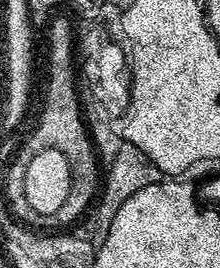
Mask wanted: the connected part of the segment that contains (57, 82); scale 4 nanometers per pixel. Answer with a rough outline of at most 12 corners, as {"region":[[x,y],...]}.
{"region":[[51,21],[48,85],[36,140],[70,162],[70,194],[55,223],[75,225],[102,184],[77,69],[69,22]]}

